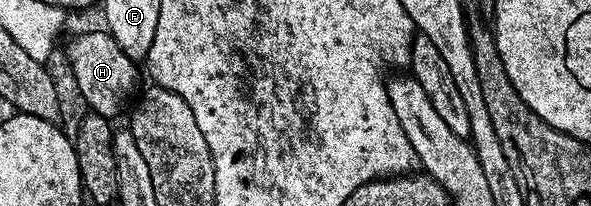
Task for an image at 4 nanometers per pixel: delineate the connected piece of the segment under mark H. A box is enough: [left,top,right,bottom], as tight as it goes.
[67,28,138,119]

